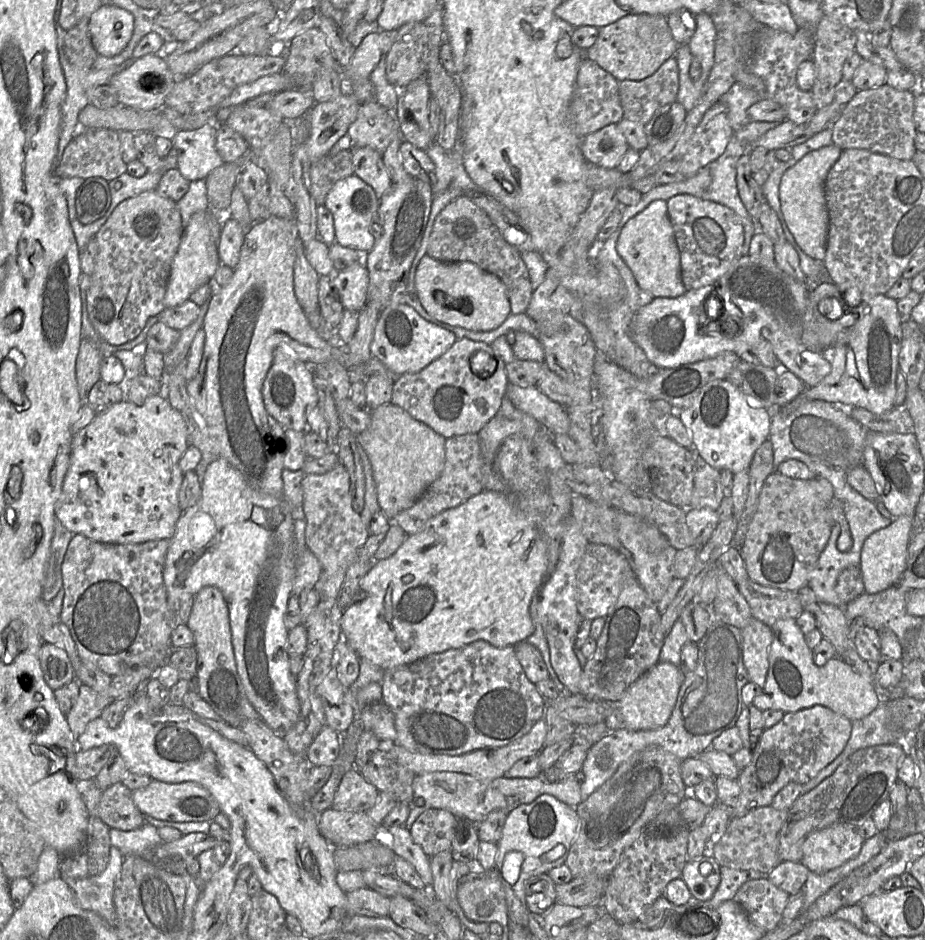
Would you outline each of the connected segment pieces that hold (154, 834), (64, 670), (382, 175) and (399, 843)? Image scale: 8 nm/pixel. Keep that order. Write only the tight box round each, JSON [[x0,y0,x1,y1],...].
[[109,822,163,858],[39,643,74,690],[351,147,392,200],[386,827,433,888]]

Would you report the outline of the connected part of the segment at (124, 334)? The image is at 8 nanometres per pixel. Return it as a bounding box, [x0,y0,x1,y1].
[86,190,184,345]

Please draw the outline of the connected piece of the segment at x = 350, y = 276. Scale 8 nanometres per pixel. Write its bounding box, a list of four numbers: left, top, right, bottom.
[332,259,369,312]

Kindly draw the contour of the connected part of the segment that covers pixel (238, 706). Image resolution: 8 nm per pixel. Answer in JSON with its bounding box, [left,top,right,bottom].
[186,587,260,728]

